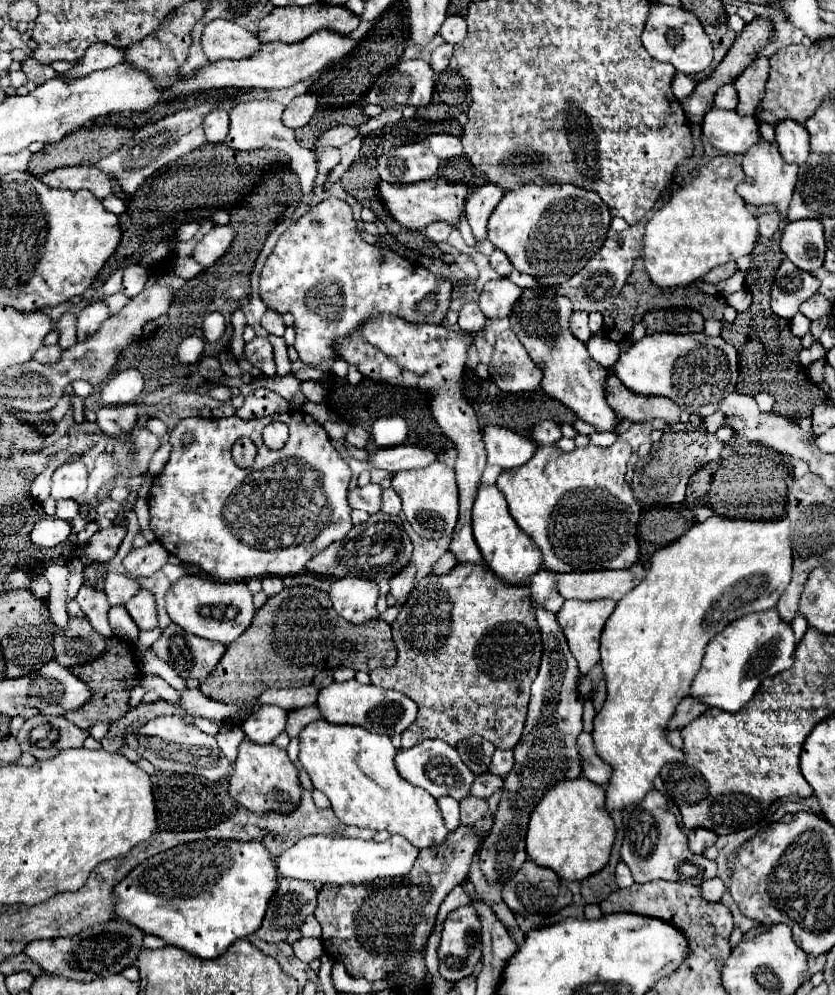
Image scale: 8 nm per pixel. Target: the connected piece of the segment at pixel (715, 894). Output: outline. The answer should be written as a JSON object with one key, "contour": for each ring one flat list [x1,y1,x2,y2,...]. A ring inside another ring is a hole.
{"contour":[[708,879,706,883,702,883,700,885,700,891,702,891,702,895,708,899,708,901,720,901,720,897,722,897,722,893,726,891,726,887,724,887,724,883,720,881,720,879]]}

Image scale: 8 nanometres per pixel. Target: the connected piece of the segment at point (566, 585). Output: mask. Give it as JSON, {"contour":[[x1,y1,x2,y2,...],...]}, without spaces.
{"contour":[[628,569,622,571,596,571,578,575,558,575,558,593,564,599,614,599,620,601,634,589,634,579]]}

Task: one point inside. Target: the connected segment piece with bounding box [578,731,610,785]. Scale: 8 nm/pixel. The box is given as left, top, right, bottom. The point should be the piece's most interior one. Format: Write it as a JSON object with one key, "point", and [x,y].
{"point":[594,769]}

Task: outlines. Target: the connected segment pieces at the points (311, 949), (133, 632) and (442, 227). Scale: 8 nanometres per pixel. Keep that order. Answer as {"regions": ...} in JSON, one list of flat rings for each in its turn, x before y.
{"regions":[[[302,937,292,945,292,949,294,949,296,957,302,959,304,963,310,963,312,959,316,959,316,957,320,957,324,953,320,939,304,939]],[[112,607,108,613,108,619,110,619,110,627,114,629,116,637,130,639,130,641,138,637,140,631,124,607]],[[432,223,432,225,428,225,422,233,424,233,424,237,430,239,432,243,442,243,442,241,448,239,450,231,452,231,452,227,450,227,448,223]]]}

